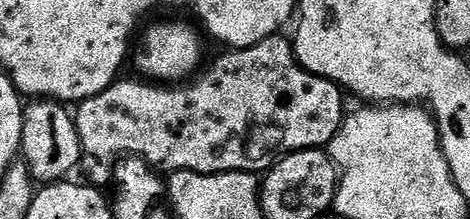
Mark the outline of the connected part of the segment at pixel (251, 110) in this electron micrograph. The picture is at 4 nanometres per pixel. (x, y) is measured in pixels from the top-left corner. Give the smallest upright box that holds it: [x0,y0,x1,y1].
[74,36,346,188]

